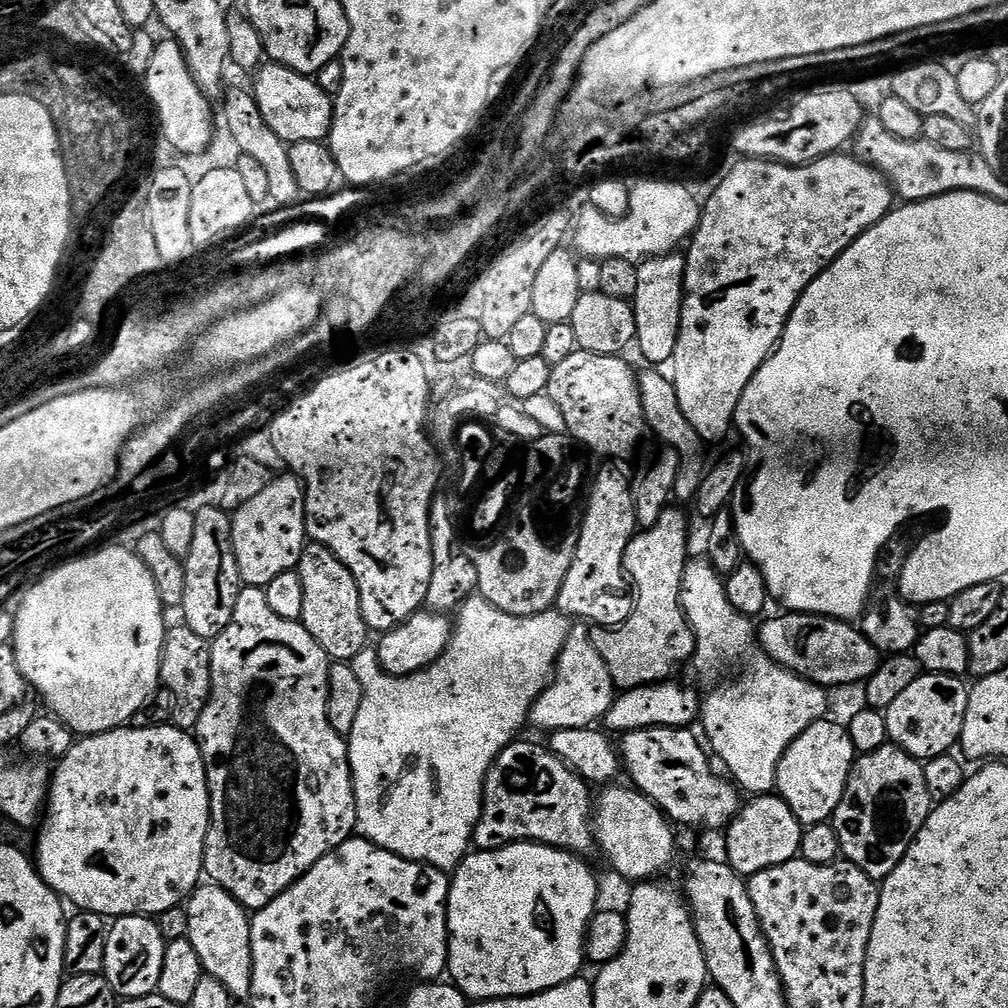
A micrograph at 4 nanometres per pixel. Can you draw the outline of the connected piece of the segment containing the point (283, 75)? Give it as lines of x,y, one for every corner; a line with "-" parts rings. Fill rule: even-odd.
275,62
265,63
255,76
254,95
258,110
262,118
266,118
266,126
270,126
270,130
274,130
278,138
282,138
287,145
315,140
327,141
328,133
332,131
334,100
320,88
312,76
303,76
301,72

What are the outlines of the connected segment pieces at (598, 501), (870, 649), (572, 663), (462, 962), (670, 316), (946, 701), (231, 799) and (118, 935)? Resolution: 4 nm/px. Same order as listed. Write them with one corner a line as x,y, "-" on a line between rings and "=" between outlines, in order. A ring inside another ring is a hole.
608,462
604,469
596,476
596,481
592,484
592,497
586,500
584,509
584,525
578,538
578,546
574,554
574,562
566,574
566,579
562,584
562,590
556,599
555,607
557,611
569,618
591,622
597,627
620,627
628,620
633,612
635,595
626,593
628,580
624,571
624,555
626,546
636,535
638,525
636,523
636,503
632,497
633,481
628,480
628,476
620,468
615,468
615,463
=
810,612
780,615
784,616
769,615
763,621
765,624
759,625
758,644
775,664
782,665
795,676
819,684
825,690
833,690
843,684
863,685
878,670
882,654
855,623
829,616
814,616
=
582,622
575,623
559,654
556,673
546,691
535,700
529,723
546,732
558,729
582,729
599,723
616,697
616,687
610,678
609,667
594,649
591,629
=
508,844
505,848
489,852
473,851
464,857
464,861
451,873
448,886
448,967
447,975
469,1001
509,1000
511,996
533,996
551,988
562,986
562,982
570,982
581,975
586,965
586,945
588,927
592,917
598,911
596,899
600,896
600,884
592,873
583,855
570,852
567,848
552,848
549,844
=
679,251
645,259
638,267
638,294
634,301
636,310
635,347
649,360
649,365
664,366
678,346
680,315
684,305
684,262
=
921,674
914,682
910,682
905,692
895,702
890,702
890,706
884,712
889,741
921,762
951,753
957,747
962,734
962,722
966,718
970,688
967,683
964,685
964,682
959,676
933,676
931,674
=
241,587
238,603
234,605
234,618
230,618
230,626
226,626
226,630
222,630
222,634
218,634
218,638
211,641
211,645
212,689
206,702
206,710
202,710
202,718
194,729
208,775
208,793
212,799
212,821
208,823
203,875
219,888
225,888
245,910
259,910
274,902
278,894
282,894
296,880
301,880
325,854
345,844
356,832
356,795
352,785
352,767
348,761
345,737
336,733
334,726
330,726
330,718
326,718
330,667
328,655
324,653
322,646
318,646
318,642
314,642
301,621
278,618
278,614
270,610
270,602
266,602
263,588
=
121,916
111,921
106,938
106,962
102,974
110,982
117,997
124,1000
137,1000
156,992
158,977
162,975
162,958
166,943
166,936
160,933
160,928
156,923
157,921
150,916

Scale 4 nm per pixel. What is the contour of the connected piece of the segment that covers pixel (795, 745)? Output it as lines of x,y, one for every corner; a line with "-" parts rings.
832,718
814,722
786,750
778,766
775,791
794,810
800,823
827,824
842,802
846,782
852,773
858,753
843,723
835,724

